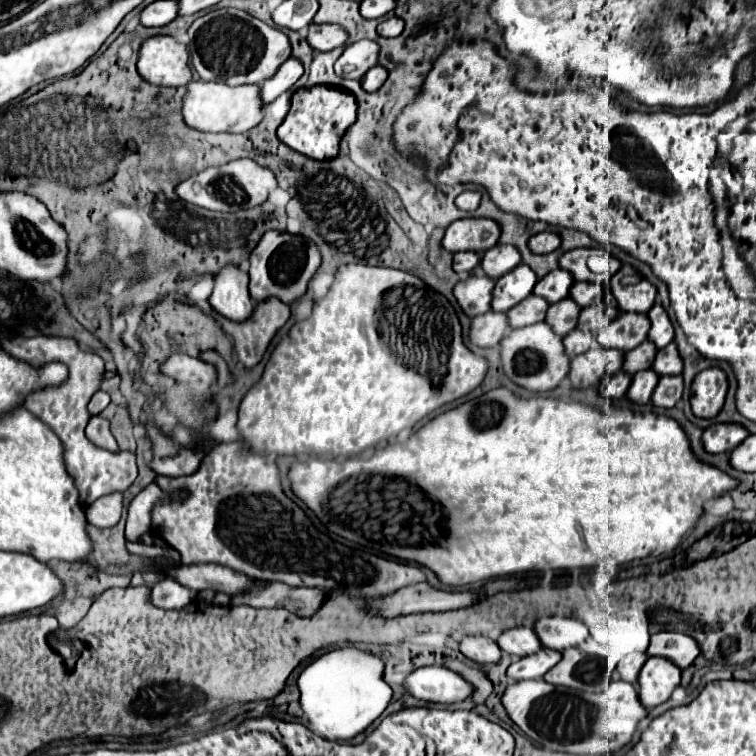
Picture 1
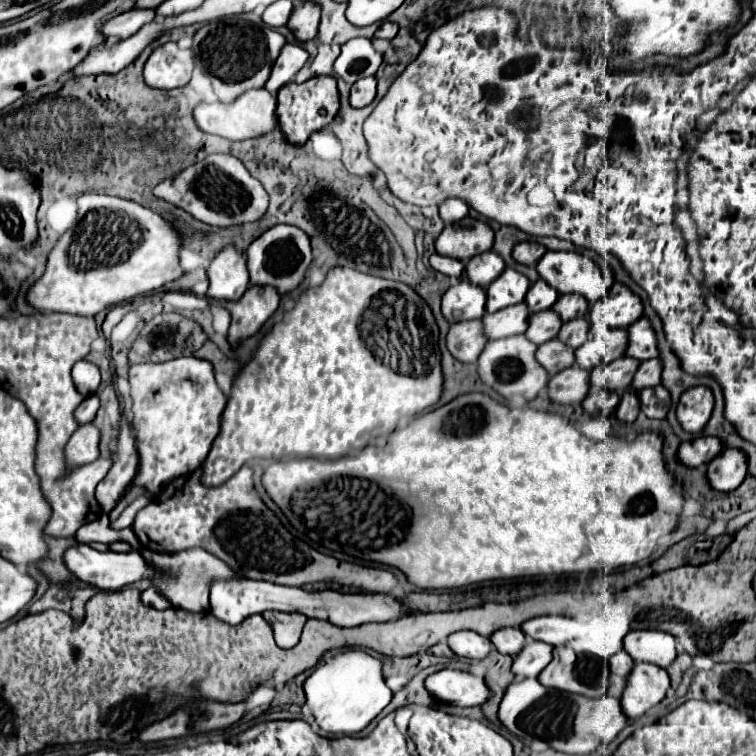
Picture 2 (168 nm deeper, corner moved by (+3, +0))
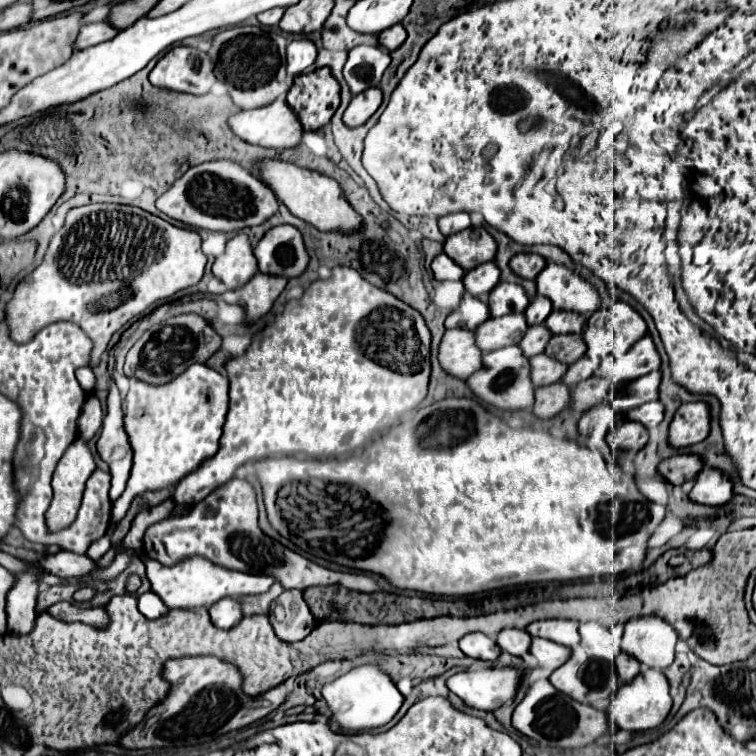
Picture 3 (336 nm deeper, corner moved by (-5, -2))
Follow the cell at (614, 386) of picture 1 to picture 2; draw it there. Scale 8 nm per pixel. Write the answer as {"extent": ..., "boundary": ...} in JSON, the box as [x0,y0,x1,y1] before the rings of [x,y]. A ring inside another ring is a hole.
{"extent":[583,389,619,417],"boundary":[[[593,389],[583,405],[587,407],[589,415],[597,413],[597,415],[609,417],[615,411],[615,407],[619,405],[619,393],[607,391],[607,389]]]}

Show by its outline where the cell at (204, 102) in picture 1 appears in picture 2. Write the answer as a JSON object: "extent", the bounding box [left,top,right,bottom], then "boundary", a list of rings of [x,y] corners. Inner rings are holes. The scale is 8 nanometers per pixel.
{"extent":[193,89,277,141],"boundary":[[[249,89],[245,91],[245,95],[239,95],[231,103],[219,103],[219,101],[199,103],[193,109],[193,119],[203,133],[219,135],[231,141],[243,141],[243,139],[259,137],[275,127],[275,107],[277,107],[277,99],[271,97],[265,89]]]}

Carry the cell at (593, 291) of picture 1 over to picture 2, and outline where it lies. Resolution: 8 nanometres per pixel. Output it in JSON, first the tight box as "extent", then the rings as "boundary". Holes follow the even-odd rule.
{"extent":[553,293,589,321],"boundary":[[[569,293],[569,295],[561,295],[553,305],[553,309],[559,313],[563,321],[571,321],[575,317],[583,317],[589,311],[589,301],[583,295]]]}

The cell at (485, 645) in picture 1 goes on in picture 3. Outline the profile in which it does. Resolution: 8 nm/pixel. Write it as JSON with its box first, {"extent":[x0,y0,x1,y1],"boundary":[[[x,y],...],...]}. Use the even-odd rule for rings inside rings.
{"extent":[459,633,501,661],"boundary":[[[469,633],[469,635],[465,635],[459,641],[459,647],[461,647],[461,651],[467,657],[485,659],[485,661],[495,661],[499,657],[499,653],[501,653],[497,641],[493,637],[483,635],[483,633]]]}

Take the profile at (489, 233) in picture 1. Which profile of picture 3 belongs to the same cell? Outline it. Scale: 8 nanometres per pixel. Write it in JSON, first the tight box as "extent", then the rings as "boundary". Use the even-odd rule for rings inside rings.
{"extent":[443,227,497,271],"boundary":[[[469,227],[447,237],[443,249],[463,271],[471,271],[495,257],[497,243],[483,227]]]}

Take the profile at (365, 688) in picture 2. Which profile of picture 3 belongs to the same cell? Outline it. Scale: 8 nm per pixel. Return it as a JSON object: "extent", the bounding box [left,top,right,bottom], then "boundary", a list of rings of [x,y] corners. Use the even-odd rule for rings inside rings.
{"extent":[321,665,403,731],"boundary":[[[377,665],[355,667],[349,673],[337,677],[335,681],[323,685],[321,693],[333,711],[333,719],[343,729],[349,729],[349,731],[367,731],[367,729],[381,727],[389,723],[399,711],[399,707],[403,705],[403,695],[399,693],[391,677],[379,671]]]}

